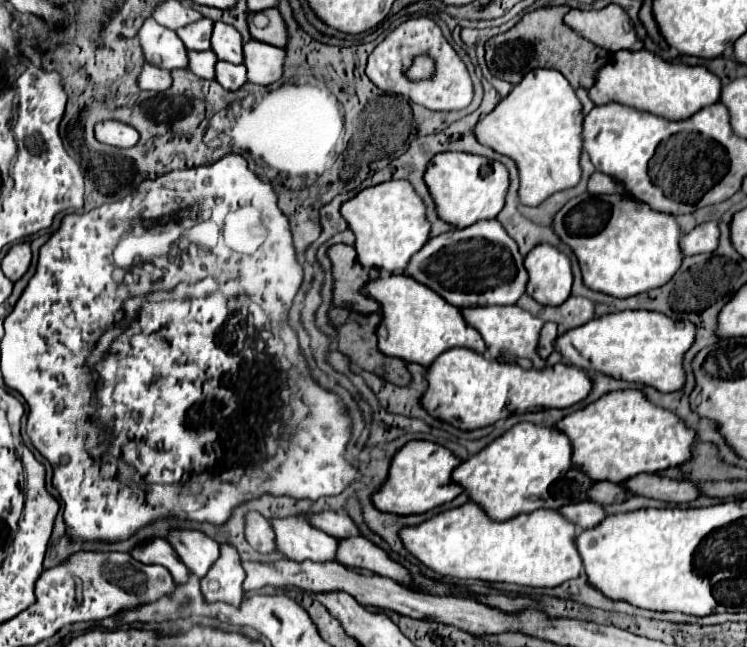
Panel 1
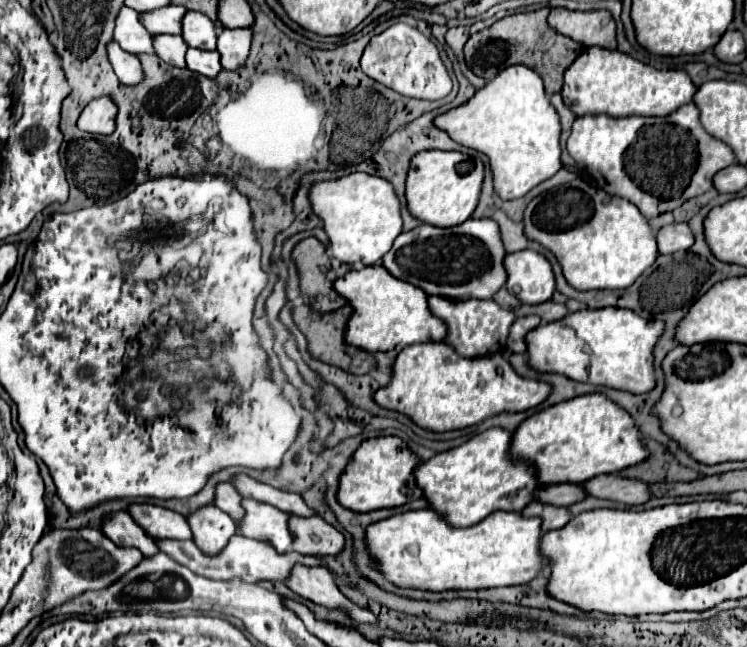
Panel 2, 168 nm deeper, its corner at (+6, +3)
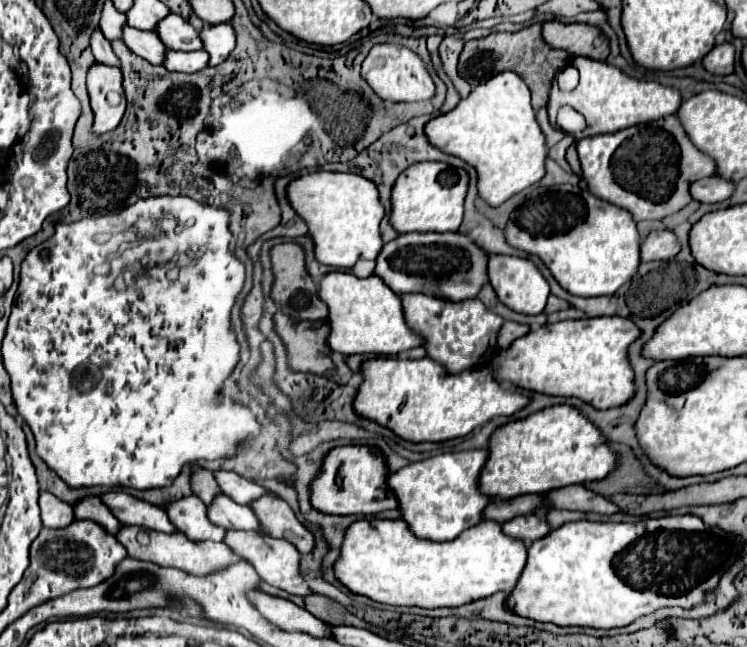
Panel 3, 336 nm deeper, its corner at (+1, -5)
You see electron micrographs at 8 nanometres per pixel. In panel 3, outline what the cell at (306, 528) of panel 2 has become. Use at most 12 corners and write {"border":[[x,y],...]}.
{"border":[[274,494],[250,506],[270,536],[300,554],[314,552],[314,534]]}

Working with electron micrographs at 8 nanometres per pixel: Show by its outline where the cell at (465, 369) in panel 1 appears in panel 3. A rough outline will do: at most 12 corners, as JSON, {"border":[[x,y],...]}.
{"border":[[368,360],[354,410],[408,442],[444,442],[528,396],[492,368]]}

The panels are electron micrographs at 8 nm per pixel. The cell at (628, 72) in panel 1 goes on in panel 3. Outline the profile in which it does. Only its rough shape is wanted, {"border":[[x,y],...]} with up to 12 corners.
{"border":[[572,60],[580,84],[554,84],[550,124],[572,106],[584,136],[676,114],[682,96],[608,62]]}

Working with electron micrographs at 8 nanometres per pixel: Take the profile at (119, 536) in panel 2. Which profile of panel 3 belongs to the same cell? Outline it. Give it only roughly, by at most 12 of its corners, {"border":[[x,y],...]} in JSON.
{"border":[[96,496],[74,506],[78,520],[92,520],[116,536],[124,524]]}

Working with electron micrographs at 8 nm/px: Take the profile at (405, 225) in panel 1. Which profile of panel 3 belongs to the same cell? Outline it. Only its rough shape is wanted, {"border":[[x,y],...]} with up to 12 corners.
{"border":[[312,172],[288,186],[316,258],[352,268],[380,254],[376,184]]}

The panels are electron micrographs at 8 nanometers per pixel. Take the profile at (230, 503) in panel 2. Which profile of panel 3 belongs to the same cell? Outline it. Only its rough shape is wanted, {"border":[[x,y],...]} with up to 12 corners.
{"border":[[194,470],[192,490],[204,504],[222,494],[214,474]]}

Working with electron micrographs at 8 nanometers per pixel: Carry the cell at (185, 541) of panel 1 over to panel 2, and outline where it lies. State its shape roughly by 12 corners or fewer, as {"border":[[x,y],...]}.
{"border":[[155,504],[127,512],[153,538],[191,540],[187,520]]}

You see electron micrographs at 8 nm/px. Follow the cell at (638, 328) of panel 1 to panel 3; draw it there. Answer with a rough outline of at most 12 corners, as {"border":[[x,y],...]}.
{"border":[[622,316],[546,324],[496,356],[498,382],[600,410],[638,390]]}

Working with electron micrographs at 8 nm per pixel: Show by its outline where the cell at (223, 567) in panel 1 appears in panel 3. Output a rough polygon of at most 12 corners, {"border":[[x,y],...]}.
{"border":[[196,496],[166,506],[172,524],[190,540],[222,540]]}

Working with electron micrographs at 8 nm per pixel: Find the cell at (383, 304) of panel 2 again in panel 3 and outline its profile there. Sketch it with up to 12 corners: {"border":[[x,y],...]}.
{"border":[[330,272],[334,352],[396,356],[424,346],[376,274]]}

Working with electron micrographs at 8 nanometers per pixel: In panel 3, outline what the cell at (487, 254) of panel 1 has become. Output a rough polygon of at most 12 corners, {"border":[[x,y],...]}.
{"border":[[460,232],[384,244],[374,274],[396,294],[450,302],[490,284],[488,256]]}

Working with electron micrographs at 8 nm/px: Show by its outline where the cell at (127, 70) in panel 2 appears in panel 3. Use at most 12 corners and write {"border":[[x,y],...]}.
{"border":[[100,30],[92,34],[94,58],[100,64],[118,66],[110,42]]}

